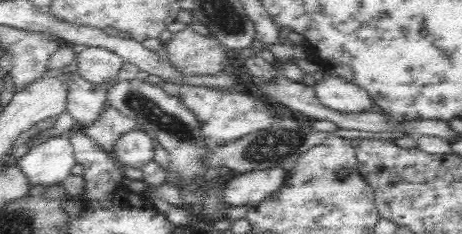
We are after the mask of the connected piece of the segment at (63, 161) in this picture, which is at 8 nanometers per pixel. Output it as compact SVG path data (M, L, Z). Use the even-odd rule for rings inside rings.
M56 136L33 145L16 163L31 185L60 185L76 161L69 139Z

